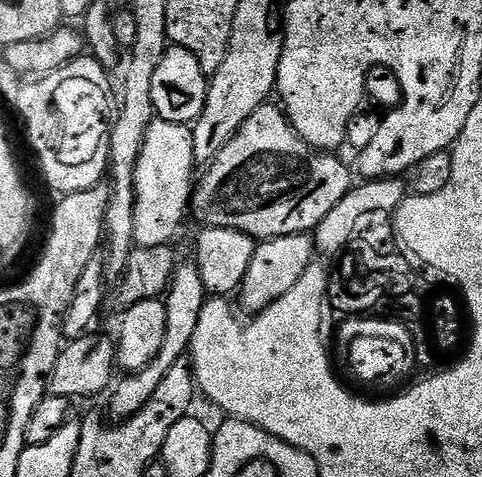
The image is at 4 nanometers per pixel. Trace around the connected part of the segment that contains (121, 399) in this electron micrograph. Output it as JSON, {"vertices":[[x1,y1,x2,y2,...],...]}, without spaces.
{"vertices":[[178,266,174,270,171,286,167,291,168,295,169,300,166,298,163,303,165,310,165,335,162,337,159,353,142,371,130,374,128,377,125,377,125,380,117,388,115,388,116,386,112,388,112,391,114,391,113,396,109,399,109,411,114,415,112,417,114,420,129,419,149,400,151,393,167,377,168,371,182,362,183,354,188,350,189,342,195,331,199,313,207,302,207,292,201,283,201,276,198,275,196,266]]}

